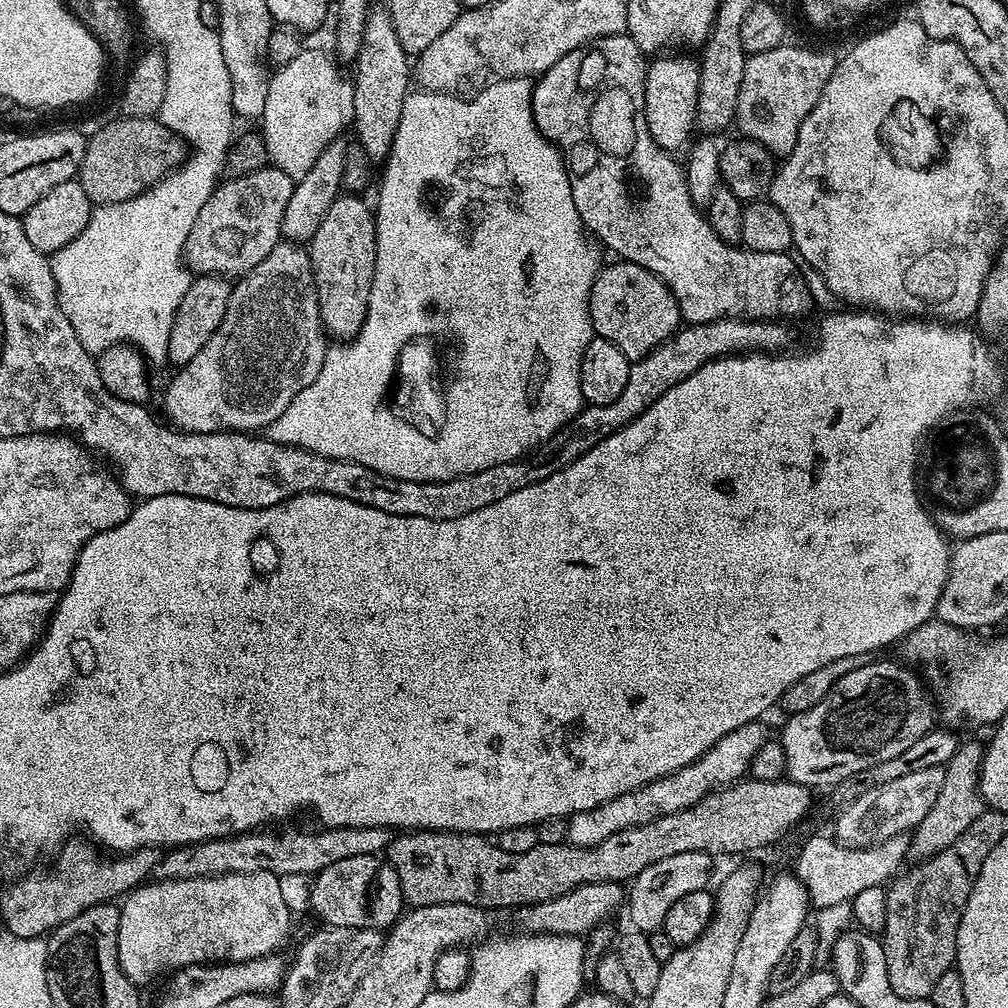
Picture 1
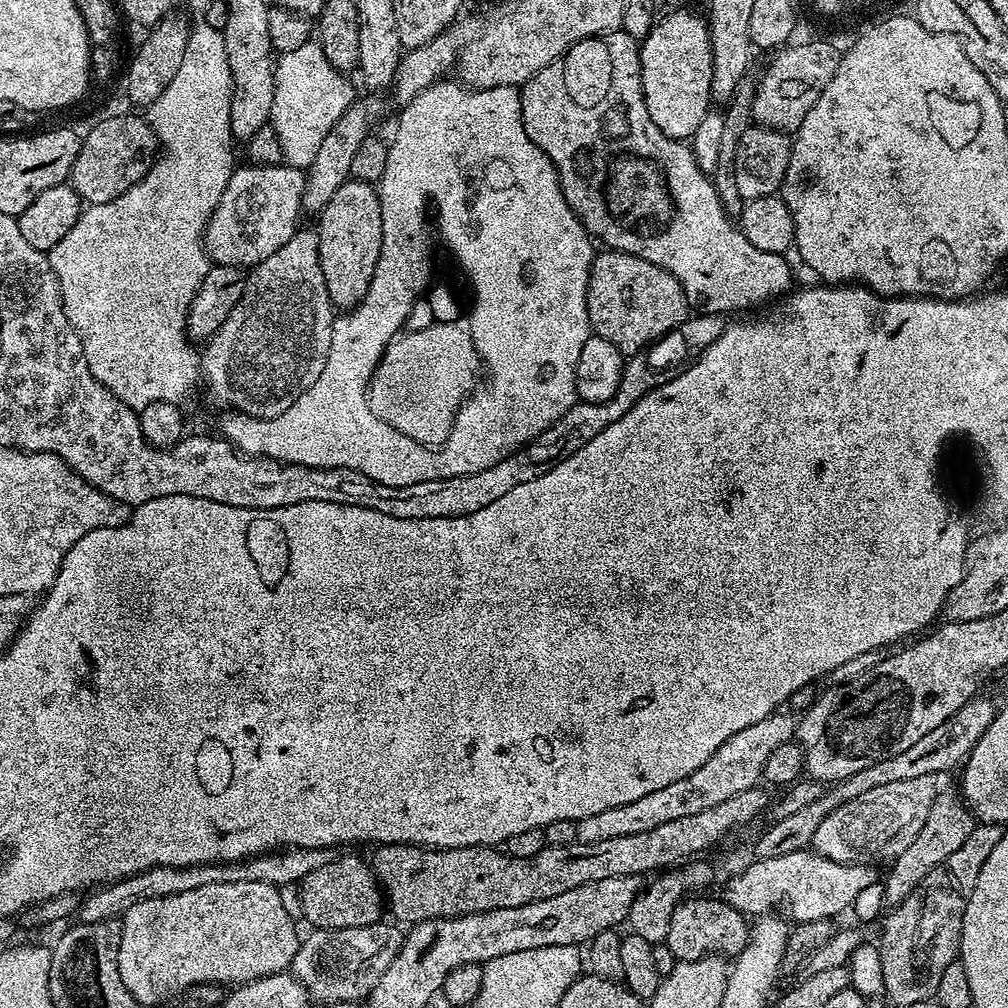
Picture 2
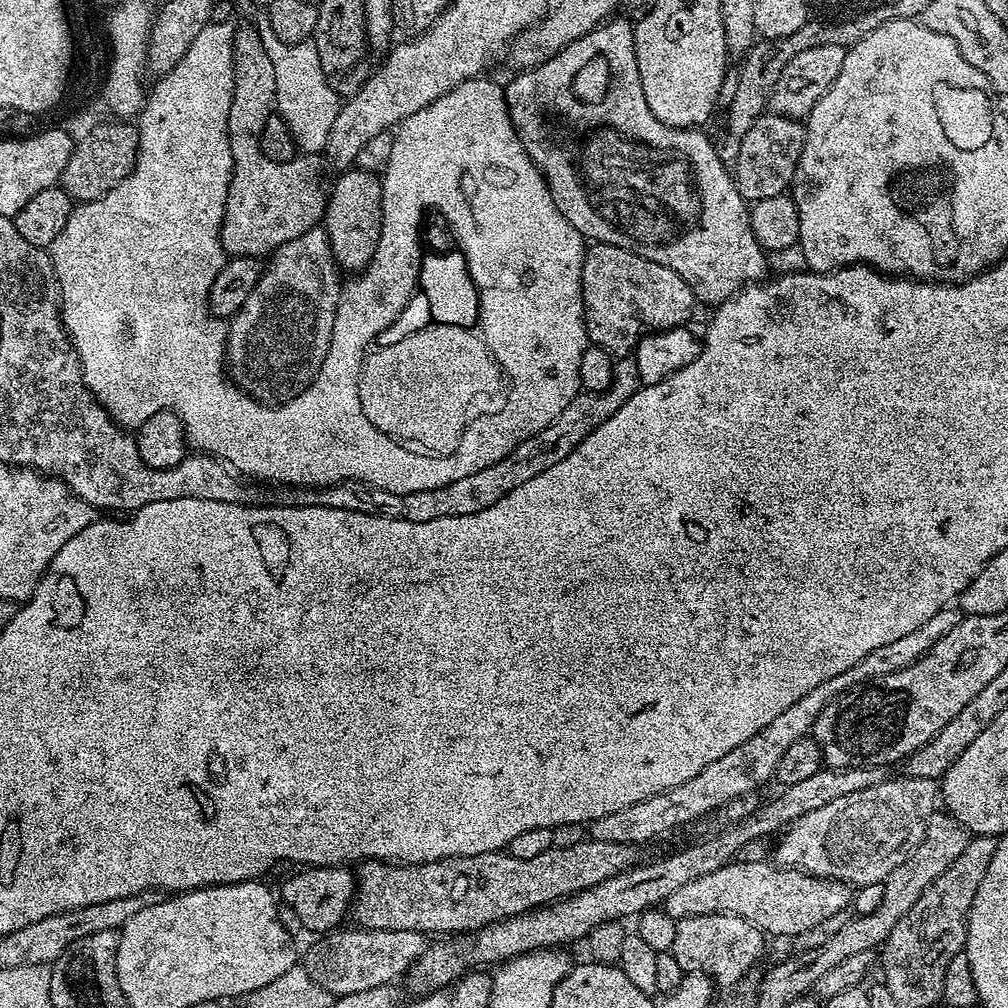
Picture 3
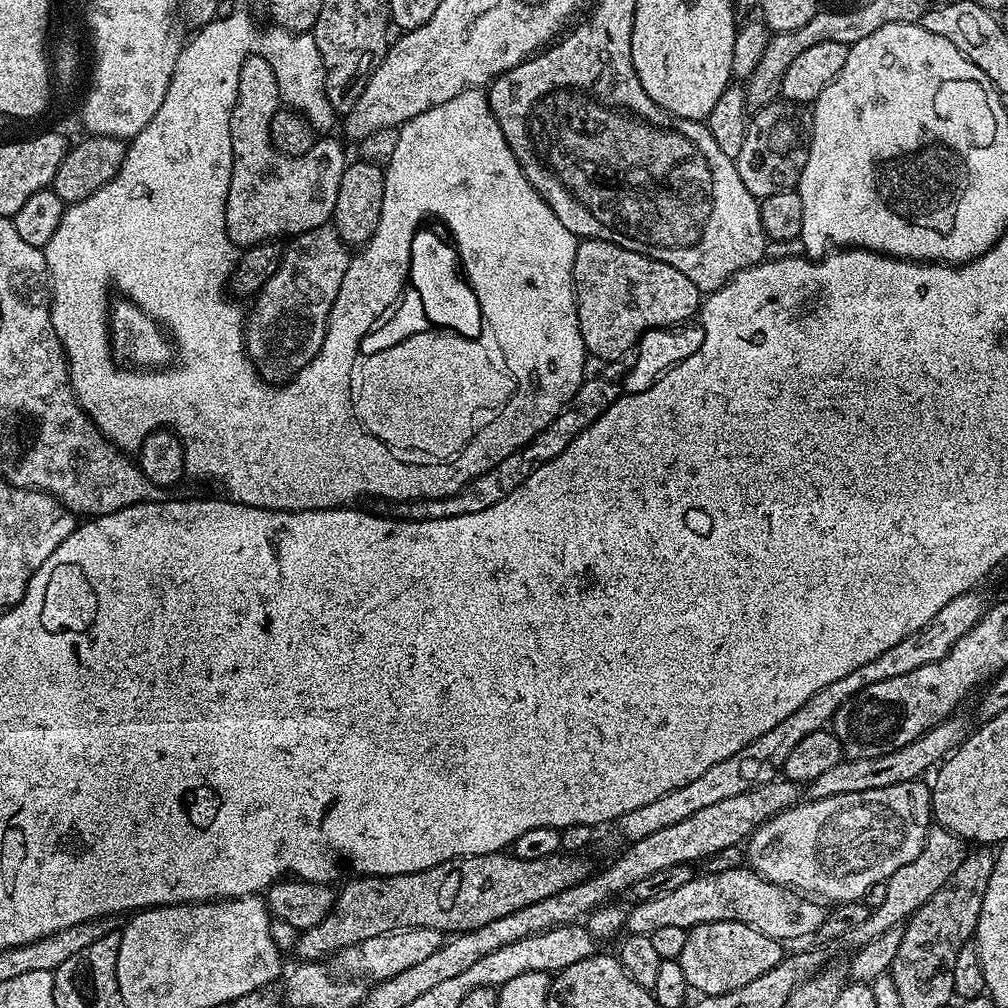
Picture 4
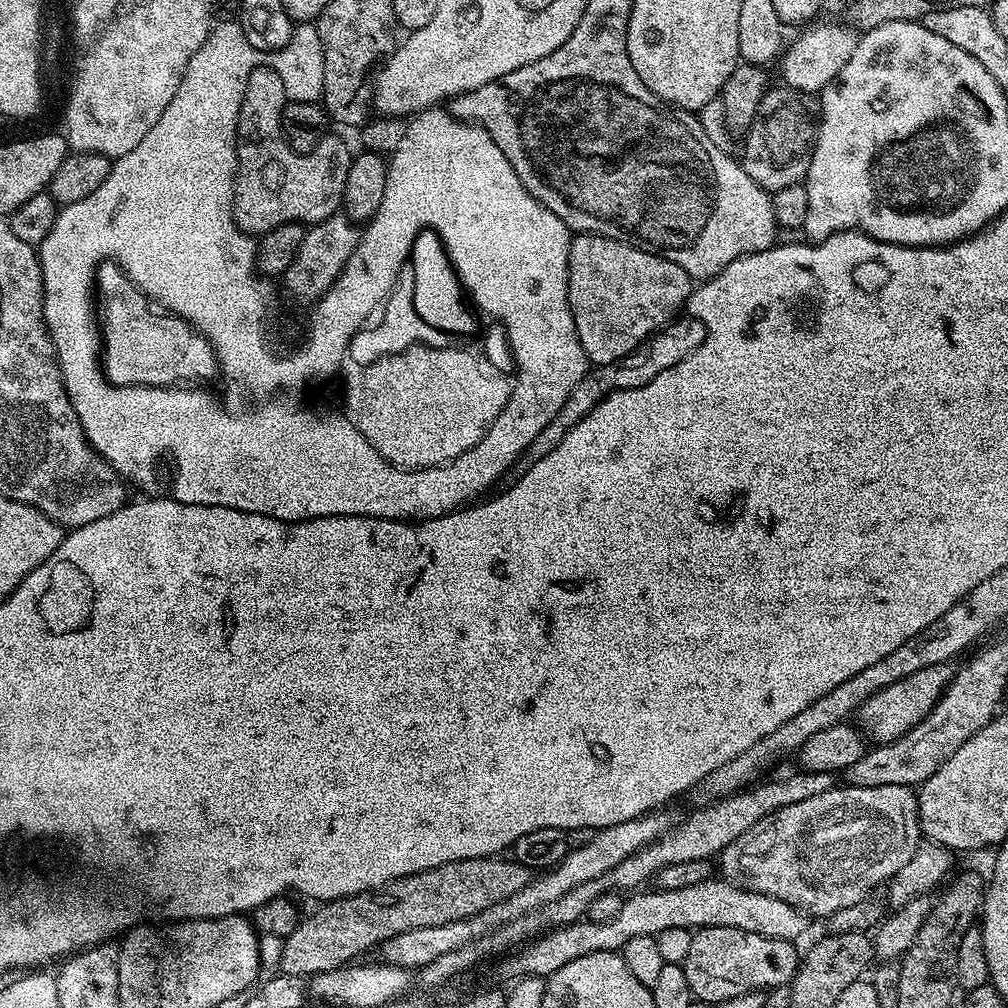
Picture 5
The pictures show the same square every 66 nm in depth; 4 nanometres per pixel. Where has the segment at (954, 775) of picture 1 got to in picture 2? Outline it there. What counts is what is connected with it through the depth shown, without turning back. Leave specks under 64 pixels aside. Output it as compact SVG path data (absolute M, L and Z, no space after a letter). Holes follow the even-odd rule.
M959 791L939 792L934 798L934 806L930 806L930 814L926 814L926 822L922 822L922 830L918 830L918 838L914 838L914 842L910 842L910 846L906 846L906 850L902 850L902 854L891 861L889 868L892 869L889 870L888 877L883 877L885 901L892 906L902 903L914 890L914 886L918 886L918 882L926 878L926 874L947 865L951 856L955 857L964 849L964 843L970 838L977 823Z

